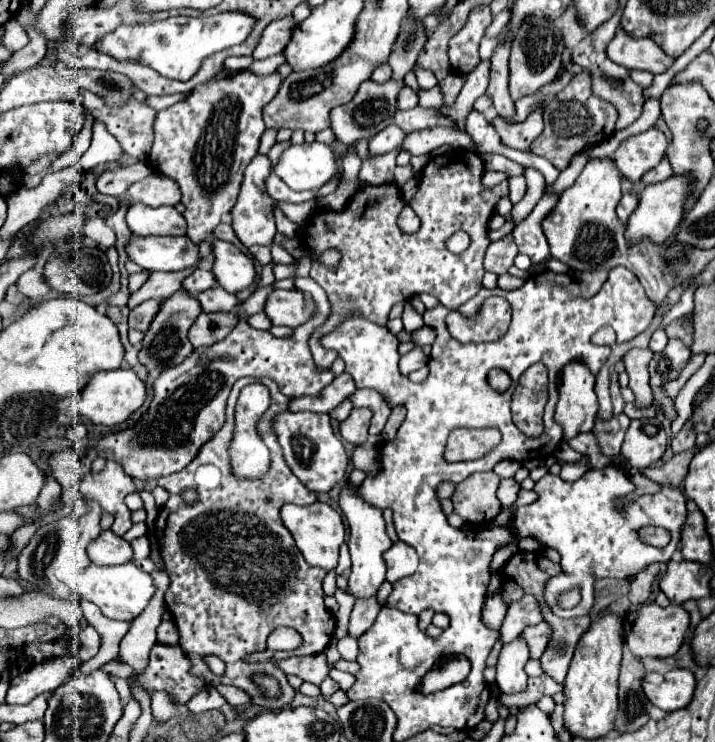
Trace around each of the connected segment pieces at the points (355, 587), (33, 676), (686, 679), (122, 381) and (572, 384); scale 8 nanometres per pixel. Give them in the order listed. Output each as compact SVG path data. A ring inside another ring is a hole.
M343 485L341 491L341 501L339 501L343 515L349 523L349 551L351 551L351 575L349 575L349 583L345 587L345 593L353 595L355 599L367 599L367 597L375 597L381 583L385 581L385 563L383 563L383 551L387 551L391 547L391 539L387 537L385 531L385 521L381 515L381 509L365 503L363 499L359 499L355 495L353 489L349 489L347 485Z
M75 637L73 639L73 651L75 651L73 655L43 661L39 665L33 665L29 671L15 675L9 683L7 703L9 705L25 705L25 703L33 701L37 695L57 689L63 683L63 679L69 675L69 671L73 671L81 663L77 657L79 647L81 647L81 639Z
M671 669L667 673L647 673L643 677L643 693L647 699L663 709L675 711L689 705L695 691L695 675L687 669Z
M119 367L115 371L97 371L87 381L87 387L81 393L79 413L97 425L119 425L123 423L135 409L139 409L145 401L145 383L129 369Z
M579 361L569 363L560 373L559 403L555 409L555 421L563 427L563 441L591 431L597 409L593 373Z

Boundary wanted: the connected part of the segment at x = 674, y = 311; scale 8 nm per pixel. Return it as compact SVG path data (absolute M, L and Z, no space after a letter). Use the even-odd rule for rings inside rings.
M691 284L682 294L680 300L664 315L661 327L665 329L674 319L694 310L694 293L697 285Z

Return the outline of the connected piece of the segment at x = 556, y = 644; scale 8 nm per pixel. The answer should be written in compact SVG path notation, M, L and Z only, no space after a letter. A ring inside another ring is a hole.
M543 601L543 621L551 623L551 639L549 645L541 657L541 669L545 675L549 675L555 683L563 685L565 683L565 675L569 669L569 663L573 659L573 651L575 645L579 641L579 637L583 635L583 631L589 627L591 619L589 617L579 617L579 619L561 619L555 617L549 607Z

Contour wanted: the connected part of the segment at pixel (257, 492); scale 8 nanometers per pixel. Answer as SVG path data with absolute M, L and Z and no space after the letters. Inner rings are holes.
M243 377L233 385L233 391L229 395L227 401L227 419L225 425L215 433L215 437L211 437L201 449L199 455L179 473L161 477L157 483L169 491L169 499L167 503L159 509L159 521L155 525L155 535L157 535L157 543L159 543L159 553L165 561L165 571L171 579L169 589L165 593L165 605L167 611L173 615L173 621L179 629L179 645L181 649L195 661L199 663L203 655L213 653L217 657L221 657L226 663L226 671L223 677L215 677L207 667L193 667L193 673L203 677L207 683L217 685L217 683L227 683L227 685L234 685L247 692L252 703L265 707L270 710L279 710L288 706L295 694L288 681L287 676L281 671L281 676L271 676L278 680L281 696L276 699L266 698L261 689L257 687L252 680L249 680L247 669L243 671L243 667L239 665L239 661L253 653L253 651L265 651L267 649L267 637L273 633L273 629L277 627L293 627L303 643L293 649L293 651L275 651L274 659L286 659L291 655L311 655L311 653L321 653L325 651L325 647L331 641L331 635L335 631L335 617L333 613L327 611L325 603L323 603L323 589L321 589L321 581L325 577L325 573L321 569L313 569L309 567L303 557L301 557L301 603L287 603L287 597L291 595L293 587L299 581L299 563L297 563L297 555L299 549L293 543L293 537L289 533L289 529L283 525L281 521L281 507L285 503L295 503L295 505L311 505L317 501L317 495L313 491L307 491L307 487L303 487L303 483L299 483L299 479L291 473L291 469L287 467L285 459L283 459L283 451L271 431L271 411L285 411L289 399L279 391L277 383L273 379L261 379L263 385L269 387L271 391L271 407L265 411L265 435L269 435L269 441L273 441L273 453L271 453L271 469L265 477L261 479L237 479L233 477L229 463L225 459L225 449L231 441L231 433L233 433L233 409L239 397L239 391L247 385L253 383L253 377ZM201 465L213 465L219 469L221 477L217 481L215 487L201 487L195 481L195 473ZM187 487L195 487L199 493L199 503L195 505L185 505L183 499L179 497L179 493Z

